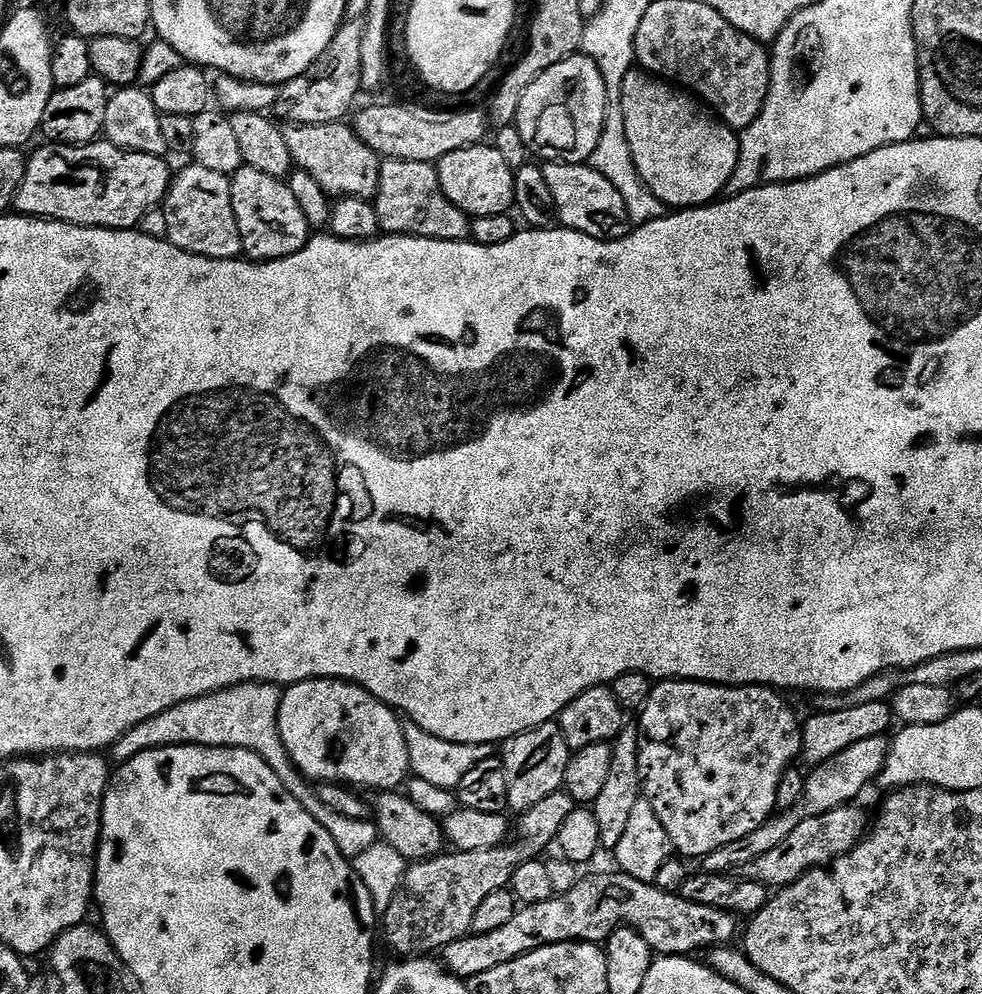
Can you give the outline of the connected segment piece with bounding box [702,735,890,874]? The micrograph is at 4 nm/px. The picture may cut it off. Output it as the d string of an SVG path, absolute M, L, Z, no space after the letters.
M887 735L862 738L862 742L854 742L850 746L846 746L846 750L842 750L842 754L834 754L834 758L815 765L809 771L812 773L807 773L804 776L802 796L798 798L798 802L793 808L786 808L769 816L765 824L758 826L758 830L746 834L746 838L737 838L735 842L729 842L727 846L718 846L718 850L714 850L709 856L703 857L703 871L732 874L737 870L743 870L746 862L754 862L754 858L762 858L762 854L774 850L774 846L782 846L785 838L801 822L806 822L806 818L826 814L830 810L838 810L844 804L853 803L857 799L855 796L871 780L873 783L879 777L888 757L889 743L890 740Z

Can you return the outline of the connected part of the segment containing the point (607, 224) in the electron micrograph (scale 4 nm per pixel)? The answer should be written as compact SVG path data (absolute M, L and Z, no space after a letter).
M548 162L543 165L543 170L546 186L550 186L550 194L554 194L556 220L563 227L599 240L617 240L632 231L634 225L628 216L626 202L622 202L622 194L614 190L610 178L606 178L587 163Z

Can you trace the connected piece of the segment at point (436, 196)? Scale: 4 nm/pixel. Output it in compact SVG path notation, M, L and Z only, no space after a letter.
M385 159L380 166L378 190L374 197L378 226L390 236L417 236L431 240L467 241L470 236L470 217L446 194L440 185L436 164Z

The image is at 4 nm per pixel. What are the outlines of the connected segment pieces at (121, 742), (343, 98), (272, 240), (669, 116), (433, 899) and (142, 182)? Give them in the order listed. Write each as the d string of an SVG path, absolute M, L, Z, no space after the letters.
M235 684L193 700L186 700L129 729L110 749L113 761L123 762L151 748L175 744L200 744L204 748L241 748L257 753L277 770L291 767L286 746L278 730L282 688L279 684Z
M349 19L341 24L328 49L307 70L298 74L298 78L286 81L279 89L275 115L281 121L288 120L284 122L289 125L341 123L353 111L352 103L355 102L356 95L361 95L362 92L363 33L364 26L359 19Z
M243 167L232 173L232 201L234 218L244 247L243 255L253 262L281 260L302 250L310 239L310 229L298 198L290 194L281 177L262 174L262 170Z
M631 70L622 82L622 114L626 118L626 138L630 142L634 166L645 186L669 209L698 208L701 204L713 203L727 189L738 166L740 137L695 95L659 76Z
M563 790L546 794L542 802L535 803L525 812L519 813L514 824L513 842L505 842L490 850L445 850L429 860L418 860L407 865L400 888L393 901L382 915L384 940L400 958L420 958L425 954L436 954L450 942L472 932L474 913L483 900L498 890L508 888L514 878L514 870L522 862L543 857L544 851L556 843L558 830L566 818L577 808L574 798Z
M100 138L90 144L53 144L51 142L41 143L41 148L33 156L27 157L28 165L26 174L22 178L22 186L18 186L16 195L15 211L21 216L35 216L46 220L61 220L63 224L80 224L84 228L127 228L135 229L136 224L145 219L148 213L159 209L163 205L164 197L168 194L168 187L172 184L173 169L168 169L168 160L162 156L151 156L141 152L126 152L123 148L108 143L107 139Z

